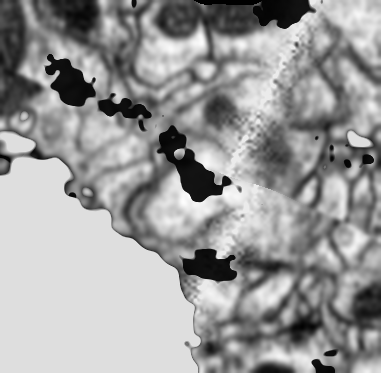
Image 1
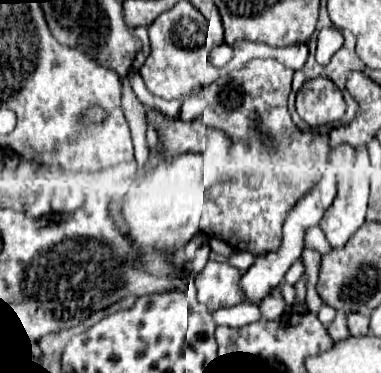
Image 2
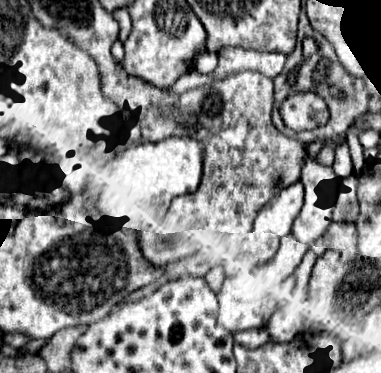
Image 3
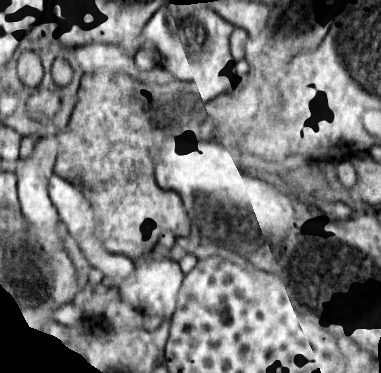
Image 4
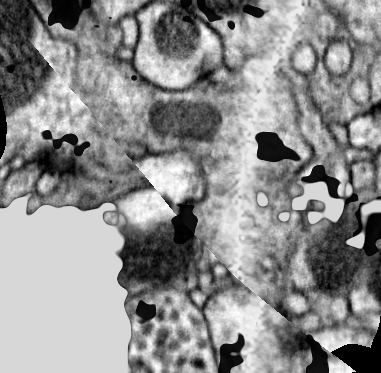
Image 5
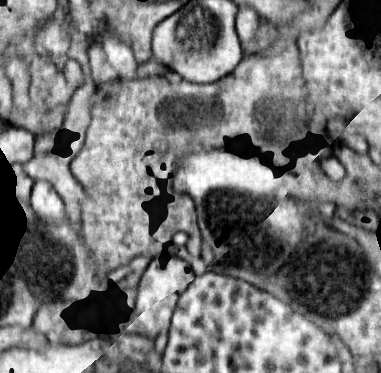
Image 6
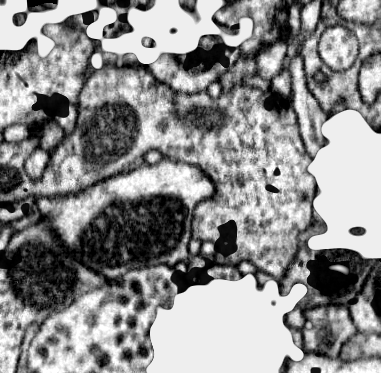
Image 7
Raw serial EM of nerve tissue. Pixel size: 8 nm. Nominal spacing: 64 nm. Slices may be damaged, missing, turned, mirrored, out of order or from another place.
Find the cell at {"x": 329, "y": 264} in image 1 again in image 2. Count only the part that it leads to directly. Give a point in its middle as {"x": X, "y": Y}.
{"x": 315, "y": 239}

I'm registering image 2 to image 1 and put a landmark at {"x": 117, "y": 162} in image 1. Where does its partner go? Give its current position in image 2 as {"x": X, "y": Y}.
{"x": 99, "y": 163}

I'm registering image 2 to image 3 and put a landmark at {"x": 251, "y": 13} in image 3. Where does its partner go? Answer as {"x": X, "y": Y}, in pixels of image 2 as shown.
{"x": 269, "y": 5}

